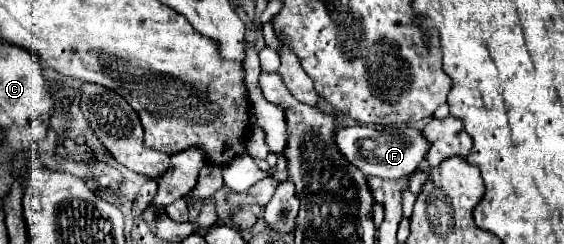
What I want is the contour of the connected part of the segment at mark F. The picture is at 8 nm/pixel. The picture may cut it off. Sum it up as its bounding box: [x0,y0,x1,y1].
[335,125,429,179]

